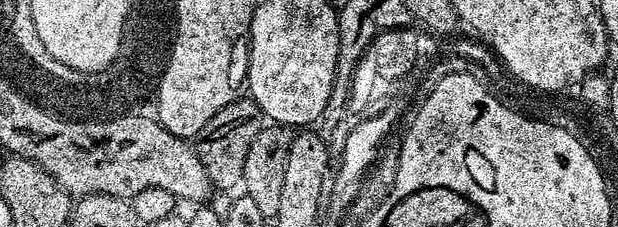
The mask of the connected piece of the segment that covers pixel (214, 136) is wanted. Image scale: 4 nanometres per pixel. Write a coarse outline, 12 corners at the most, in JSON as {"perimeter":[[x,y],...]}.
{"perimeter":[[240,99],[193,138],[216,190],[242,182],[265,118]]}

